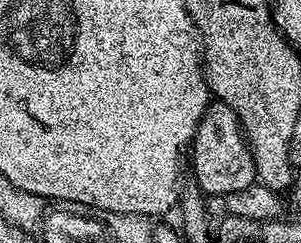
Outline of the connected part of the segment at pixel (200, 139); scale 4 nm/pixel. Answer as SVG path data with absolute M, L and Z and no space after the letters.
M210 101L204 116L199 120L199 128L195 128L191 143L191 162L192 158L192 181L206 196L214 194L217 200L224 200L231 192L243 192L243 188L257 182L253 152L241 131L241 122L235 112L231 112L231 108L222 102Z

